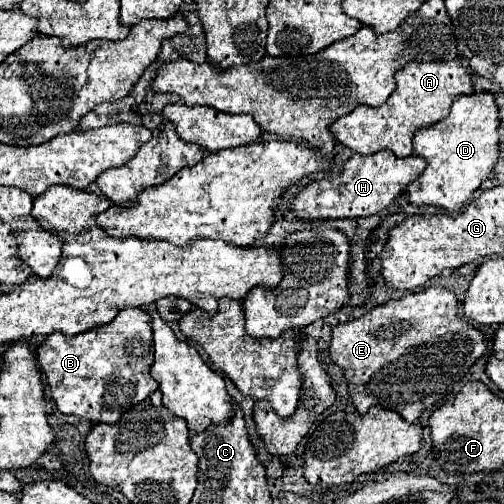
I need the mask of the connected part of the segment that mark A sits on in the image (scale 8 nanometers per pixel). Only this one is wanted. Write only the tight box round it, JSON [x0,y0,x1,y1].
[331,58,473,158]

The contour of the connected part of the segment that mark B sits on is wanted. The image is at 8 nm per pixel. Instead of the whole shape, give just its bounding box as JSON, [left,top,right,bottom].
[37,306,159,424]

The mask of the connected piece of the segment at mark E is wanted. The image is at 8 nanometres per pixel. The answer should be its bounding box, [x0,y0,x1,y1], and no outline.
[329,286,487,424]

